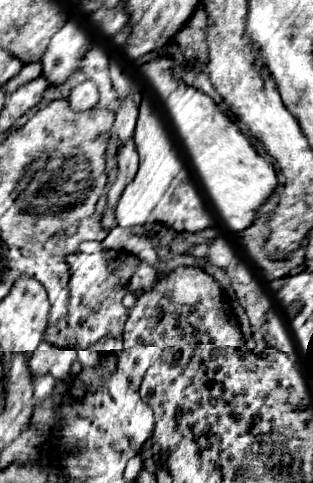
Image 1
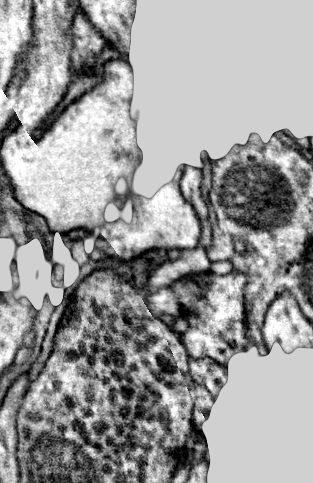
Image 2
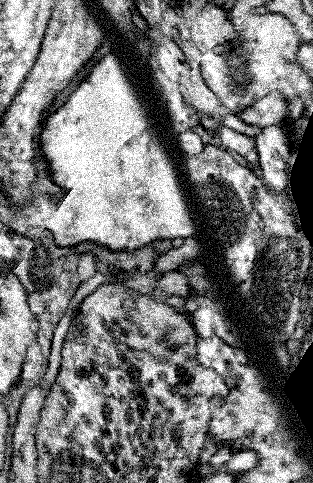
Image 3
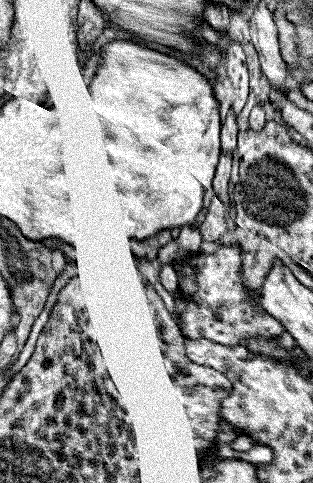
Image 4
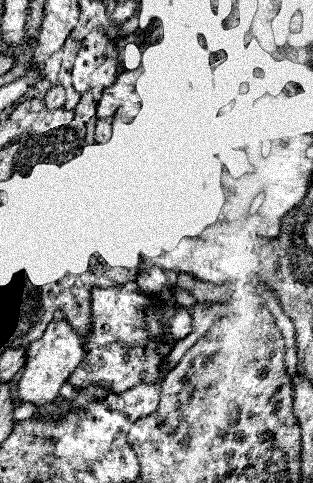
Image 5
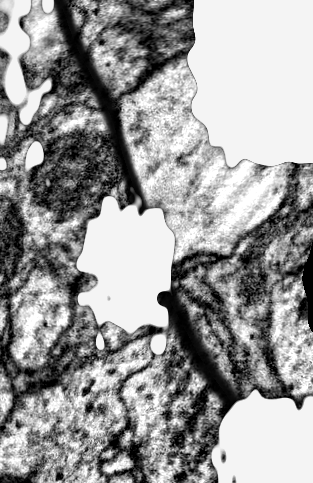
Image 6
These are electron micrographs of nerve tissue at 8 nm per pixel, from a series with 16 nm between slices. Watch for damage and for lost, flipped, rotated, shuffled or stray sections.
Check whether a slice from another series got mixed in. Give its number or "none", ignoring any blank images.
none

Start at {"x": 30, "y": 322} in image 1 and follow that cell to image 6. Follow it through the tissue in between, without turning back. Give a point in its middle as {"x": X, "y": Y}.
{"x": 37, "y": 313}

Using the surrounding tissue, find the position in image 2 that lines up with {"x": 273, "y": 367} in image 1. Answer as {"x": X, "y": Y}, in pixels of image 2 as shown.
{"x": 62, "y": 368}

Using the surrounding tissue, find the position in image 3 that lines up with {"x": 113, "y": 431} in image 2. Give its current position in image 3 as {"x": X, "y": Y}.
{"x": 129, "y": 451}

